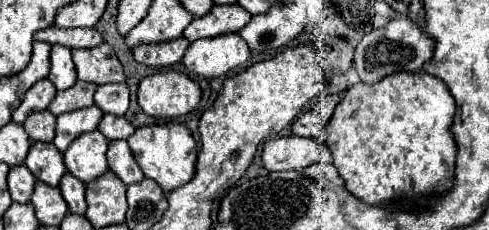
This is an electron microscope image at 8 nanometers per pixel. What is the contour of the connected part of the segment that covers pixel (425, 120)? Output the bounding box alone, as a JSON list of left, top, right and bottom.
[320,72,456,210]

